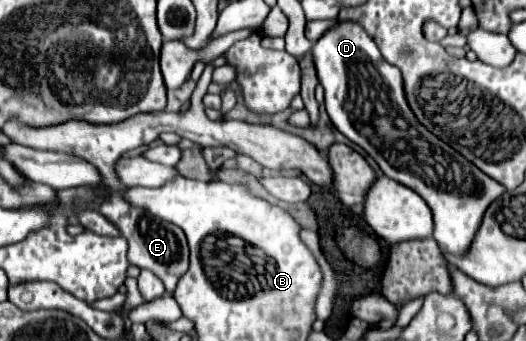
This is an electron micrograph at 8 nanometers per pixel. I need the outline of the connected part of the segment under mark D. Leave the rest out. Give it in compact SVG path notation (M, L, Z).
M338 20L314 44L312 60L324 86L324 104L332 124L348 140L362 146L388 178L418 192L434 214L434 240L444 252L464 256L474 242L484 212L506 188L418 124L406 104L400 70L382 58L362 24Z

